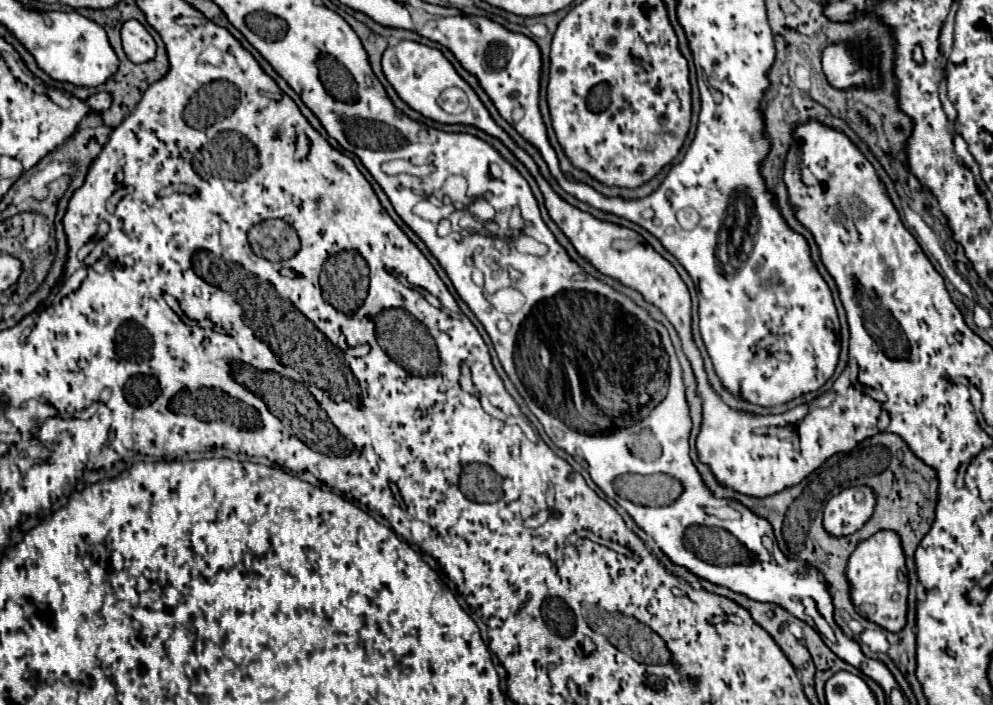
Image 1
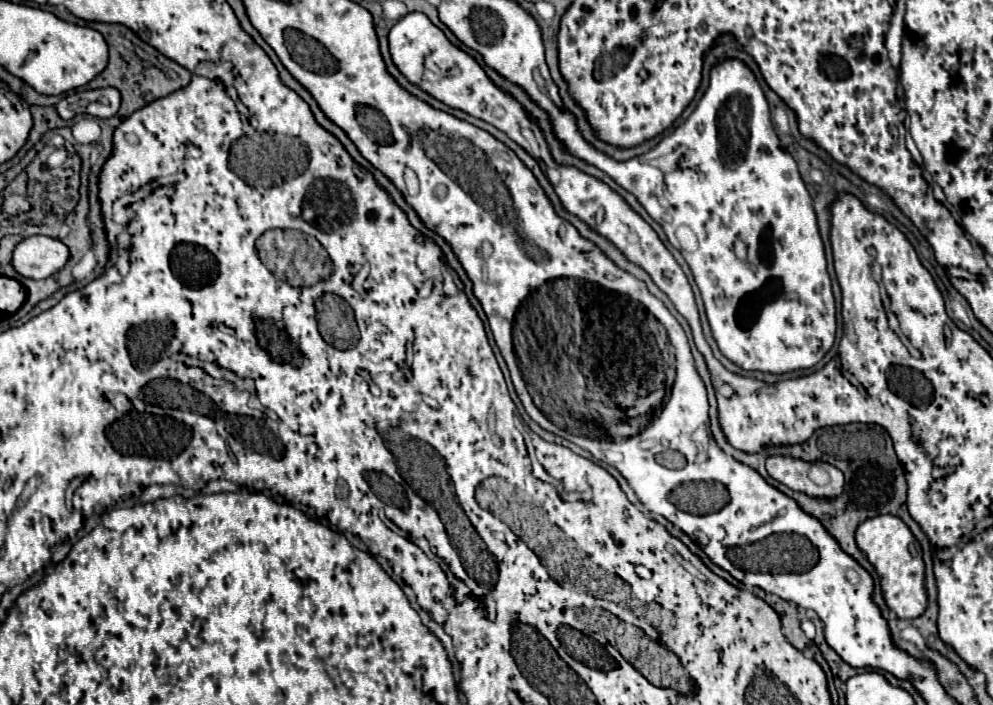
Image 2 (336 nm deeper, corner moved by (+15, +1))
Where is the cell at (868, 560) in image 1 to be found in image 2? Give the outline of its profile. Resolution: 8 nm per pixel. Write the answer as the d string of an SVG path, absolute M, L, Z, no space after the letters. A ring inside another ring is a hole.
M875 516L861 522L855 530L855 542L859 550L867 556L875 572L879 574L883 600L897 614L899 620L913 620L925 612L927 594L925 594L925 568L921 560L921 548L907 528L907 524L897 516Z

